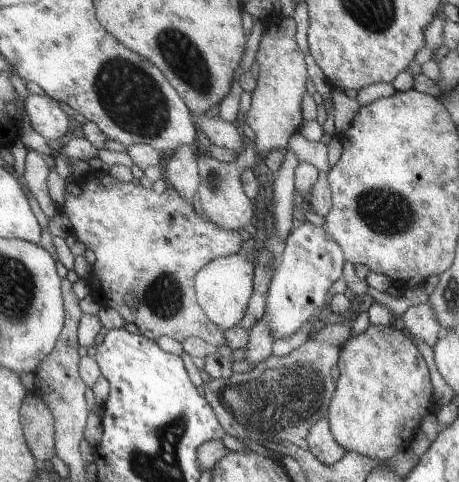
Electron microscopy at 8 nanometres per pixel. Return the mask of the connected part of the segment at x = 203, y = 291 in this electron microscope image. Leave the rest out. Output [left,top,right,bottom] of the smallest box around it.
[195,252,254,330]

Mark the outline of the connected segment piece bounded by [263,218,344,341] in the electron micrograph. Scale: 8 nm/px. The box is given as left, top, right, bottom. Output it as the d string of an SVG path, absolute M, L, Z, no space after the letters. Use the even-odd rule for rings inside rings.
M310 218L302 226L292 229L286 248L272 273L268 289L266 318L272 340L292 336L309 318L316 315L326 302L326 292L342 276L343 247L326 230L316 228L316 219Z

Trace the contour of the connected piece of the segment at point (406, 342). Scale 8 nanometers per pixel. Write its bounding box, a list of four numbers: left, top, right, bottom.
[327,325,436,462]

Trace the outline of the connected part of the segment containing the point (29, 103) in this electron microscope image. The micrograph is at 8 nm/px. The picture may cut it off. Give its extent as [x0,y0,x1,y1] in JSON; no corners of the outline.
[24,93,69,140]

